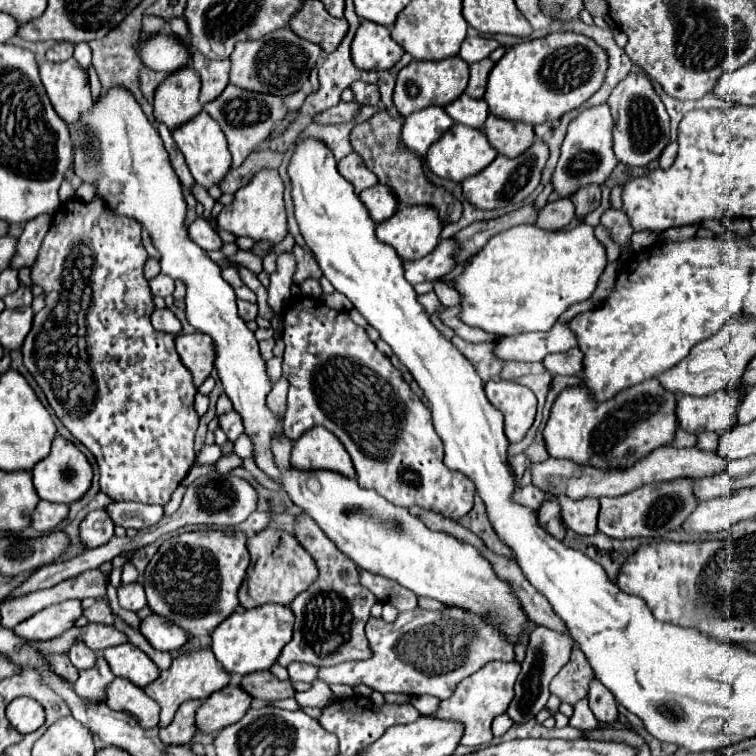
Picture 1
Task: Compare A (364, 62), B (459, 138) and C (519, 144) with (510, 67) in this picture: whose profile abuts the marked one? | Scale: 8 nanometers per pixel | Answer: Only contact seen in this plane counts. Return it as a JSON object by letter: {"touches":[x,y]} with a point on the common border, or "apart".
{"A":"apart","B":"apart","C":{"touches":[511,119]}}

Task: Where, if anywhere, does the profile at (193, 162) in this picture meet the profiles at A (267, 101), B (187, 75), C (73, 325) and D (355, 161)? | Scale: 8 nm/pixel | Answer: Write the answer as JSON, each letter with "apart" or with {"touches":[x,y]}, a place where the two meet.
{"A":{"touches":[222,133]},"B":{"touches":[187,121]},"C":"apart","D":"apart"}

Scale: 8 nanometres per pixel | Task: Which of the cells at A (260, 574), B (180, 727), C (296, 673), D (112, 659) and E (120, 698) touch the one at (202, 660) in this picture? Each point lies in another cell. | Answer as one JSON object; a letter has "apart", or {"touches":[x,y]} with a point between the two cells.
{"A":"apart","B":{"touches":[178,708]},"C":"apart","D":{"touches":[153,681]},"E":{"touches":[157,702]}}

